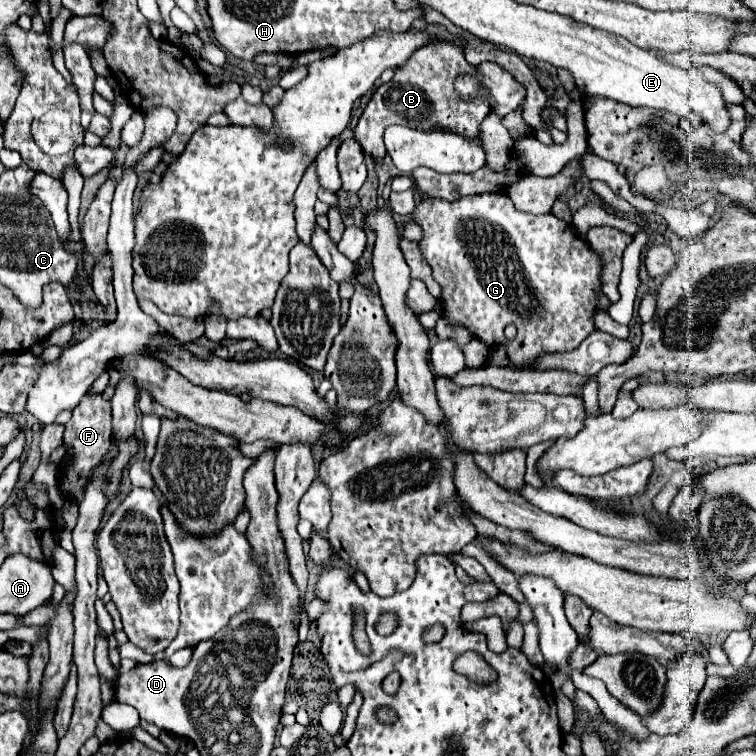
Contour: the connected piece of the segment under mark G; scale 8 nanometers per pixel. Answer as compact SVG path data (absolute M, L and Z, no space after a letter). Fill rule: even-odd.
M489 192L489 194L477 194L477 196L465 196L465 198L459 198L455 202L447 202L447 200L439 200L439 198L425 198L421 200L415 210L411 212L411 218L421 226L423 230L423 236L419 240L419 250L421 250L421 256L423 260L431 266L431 276L433 280L441 286L441 296L439 296L439 302L441 302L441 316L451 324L451 326L461 326L465 330L471 332L473 338L481 340L487 348L493 348L493 346L505 346L507 348L507 358L511 360L511 364L515 366L527 366L527 364L533 364L539 354L547 352L547 354L555 354L555 352L567 352L567 350L573 350L577 348L591 332L595 332L595 314L601 310L599 308L599 290L601 290L601 268L603 268L603 262L601 262L601 256L575 232L573 224L569 222L563 222L559 218L555 218L553 214L543 214L543 216L535 216L535 214L525 214L525 212L519 212L507 194L501 194L501 192ZM507 324L513 324L517 328L517 336L513 340L507 340L503 336L503 330Z

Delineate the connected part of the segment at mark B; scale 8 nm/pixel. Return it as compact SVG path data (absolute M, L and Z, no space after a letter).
M437 40L435 44L425 44L423 48L415 50L409 58L409 64L403 64L395 70L395 76L387 82L381 84L371 102L367 104L363 116L359 118L359 124L355 128L355 140L361 144L361 148L373 158L373 160L383 160L387 151L383 144L383 132L391 124L401 124L401 126L411 126L411 128L421 128L421 130L431 130L435 126L443 126L451 132L457 132L465 138L479 138L477 128L483 122L483 118L491 112L487 106L487 94L481 90L479 100L475 102L461 102L457 92L455 92L455 78L459 74L471 74L475 72L475 66L467 64L463 58L463 50L459 42L455 40Z

